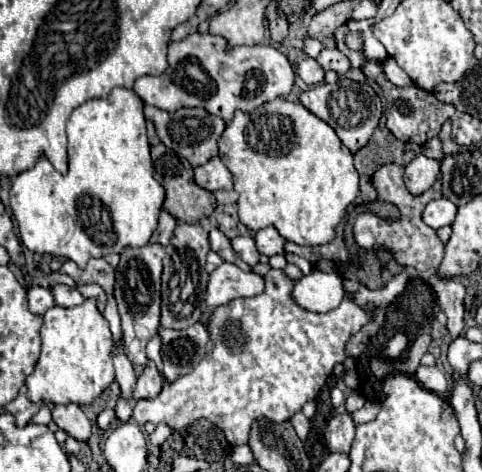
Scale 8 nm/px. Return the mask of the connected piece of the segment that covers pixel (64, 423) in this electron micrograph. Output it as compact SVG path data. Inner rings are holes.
M56 405L52 409L52 421L76 441L90 439L90 421L78 405Z

